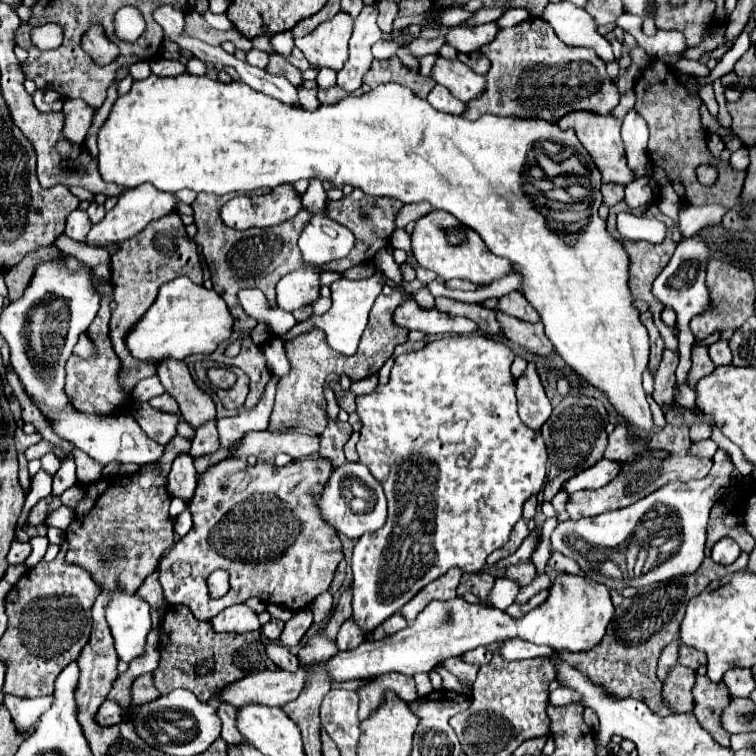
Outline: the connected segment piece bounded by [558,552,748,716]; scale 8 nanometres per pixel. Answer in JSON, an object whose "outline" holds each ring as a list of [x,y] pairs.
{"outline":[[[740,554],[740,558],[730,566],[720,566],[706,558],[696,574],[674,578],[660,584],[650,584],[638,590],[632,598],[622,598],[618,592],[612,592],[614,602],[614,620],[608,624],[608,630],[600,644],[588,652],[570,652],[562,650],[558,652],[558,658],[570,664],[572,668],[580,670],[584,676],[588,676],[594,684],[602,686],[606,696],[610,698],[636,698],[642,700],[654,714],[658,716],[670,716],[674,714],[668,704],[664,704],[662,698],[662,682],[656,676],[656,664],[662,654],[662,648],[678,642],[678,662],[688,668],[700,668],[706,666],[706,652],[700,652],[696,648],[684,646],[680,642],[680,622],[684,618],[684,610],[688,602],[698,596],[712,580],[722,578],[726,574],[732,574],[736,570],[742,570],[748,564],[748,554]]]}

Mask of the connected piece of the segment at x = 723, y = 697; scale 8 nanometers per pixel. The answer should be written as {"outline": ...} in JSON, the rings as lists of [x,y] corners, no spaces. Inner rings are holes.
{"outline":[[[698,676],[696,688],[692,690],[692,694],[696,700],[694,716],[698,718],[700,726],[708,730],[710,736],[718,740],[718,744],[728,746],[730,734],[720,724],[720,712],[728,706],[728,700],[730,700],[726,684],[724,682],[712,684],[706,676]]]}

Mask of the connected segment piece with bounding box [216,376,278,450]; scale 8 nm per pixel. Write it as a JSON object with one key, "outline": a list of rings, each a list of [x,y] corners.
{"outline":[[[272,376],[266,384],[266,390],[258,404],[250,410],[242,410],[236,416],[220,418],[218,420],[218,432],[220,432],[220,446],[226,450],[234,450],[244,434],[254,430],[266,430],[270,414],[274,410],[274,394],[276,394],[278,376]]]}

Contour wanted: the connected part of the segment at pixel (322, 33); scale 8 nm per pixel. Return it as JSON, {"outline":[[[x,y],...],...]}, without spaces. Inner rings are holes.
{"outline":[[[340,12],[336,18],[320,24],[320,28],[316,28],[312,34],[296,38],[296,46],[304,52],[312,66],[332,68],[338,72],[348,60],[348,40],[352,36],[352,26],[354,20]]]}

